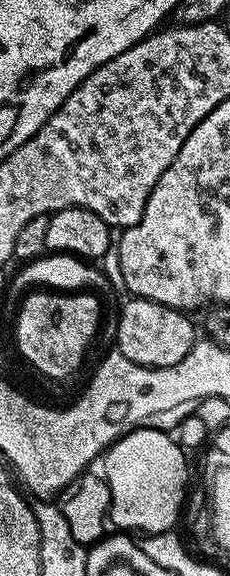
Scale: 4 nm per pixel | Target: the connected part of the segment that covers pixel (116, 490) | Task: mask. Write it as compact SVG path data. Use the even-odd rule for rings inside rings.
M150 428L138 429L110 454L107 473L119 529L135 525L146 532L148 529L166 528L174 520L179 495L182 495L184 463L178 449L165 435L159 435Z

